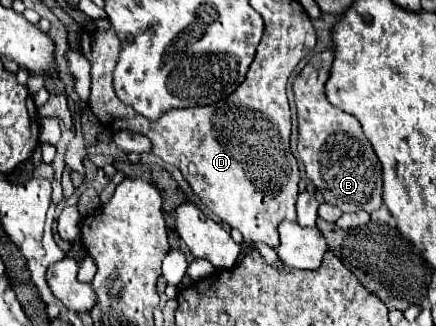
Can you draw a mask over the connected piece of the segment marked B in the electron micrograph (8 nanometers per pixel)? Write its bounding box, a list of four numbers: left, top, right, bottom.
[293,49,383,211]

